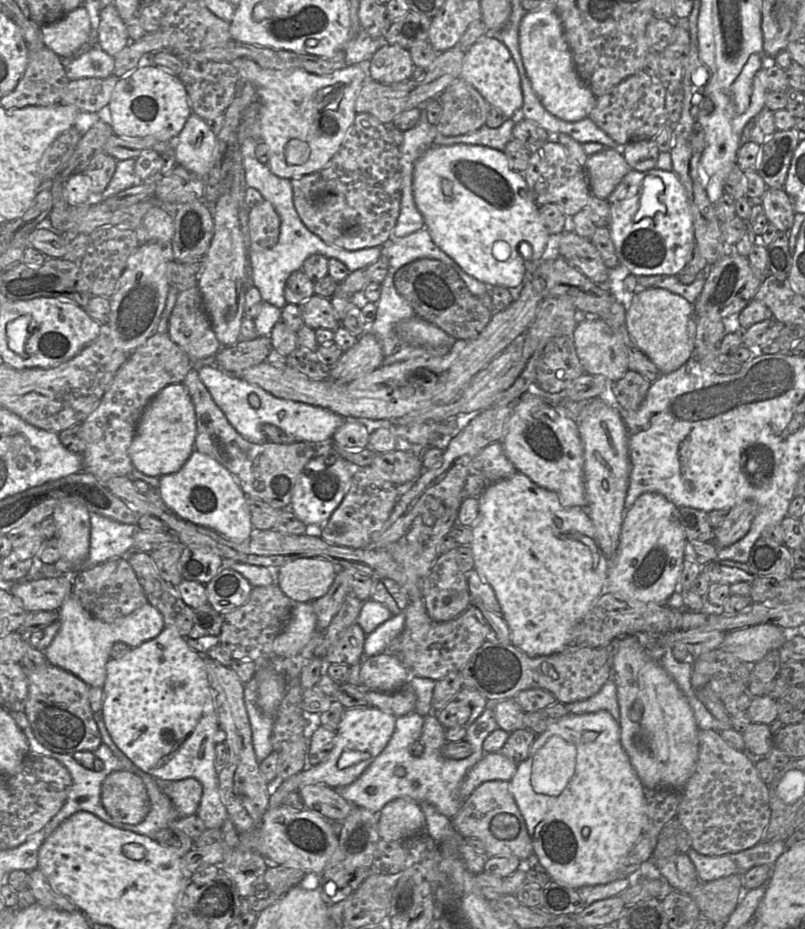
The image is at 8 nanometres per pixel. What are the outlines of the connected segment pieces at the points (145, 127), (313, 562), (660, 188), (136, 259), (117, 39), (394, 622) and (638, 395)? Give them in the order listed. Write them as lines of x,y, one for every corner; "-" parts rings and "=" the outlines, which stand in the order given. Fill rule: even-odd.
152,61
138,66
121,77
109,101
113,133
121,138
151,137
170,141
179,136
192,113
186,88
179,76
158,67
=
296,558
275,571
276,584
293,602
312,602
325,595
338,568
322,558
=
631,169
621,180
615,190
607,198
610,206
610,224
609,230
612,241
614,243
615,251
619,259
619,266
623,271
628,271
636,277
644,275
664,275
677,276
691,261
692,251
695,246
694,238
694,221
690,210
686,190
679,180
678,176
673,171
664,171
659,169
652,169
644,172
=
154,241
139,246
128,258
126,268
110,297
108,322
101,325
101,333
109,338
116,350
130,356
156,332
170,288
167,280
170,261
174,261
172,246
=
114,3
100,10
98,26
98,45
108,54
115,57
131,40
126,26
=
405,614
393,615
379,625
375,630
366,635
363,647
364,658
372,657
388,651
394,640
401,633
405,623
=
628,370
619,380
611,383
618,408
636,410
644,402
651,382
638,372

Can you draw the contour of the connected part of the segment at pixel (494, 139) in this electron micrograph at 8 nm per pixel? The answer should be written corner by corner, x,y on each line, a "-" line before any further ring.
508,118
496,129
484,125
473,132
459,136
446,137
437,134
433,141
433,146
471,144
483,145
499,151
504,151
507,143
513,138
512,130
515,123
516,118

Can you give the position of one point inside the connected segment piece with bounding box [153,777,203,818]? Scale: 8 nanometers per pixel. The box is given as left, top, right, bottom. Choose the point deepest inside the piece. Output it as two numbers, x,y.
185,794

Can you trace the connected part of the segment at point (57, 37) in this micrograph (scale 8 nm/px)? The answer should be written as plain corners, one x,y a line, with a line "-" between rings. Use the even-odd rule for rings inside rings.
79,6
63,18
40,27
44,45
62,59
70,59
88,42
90,16

